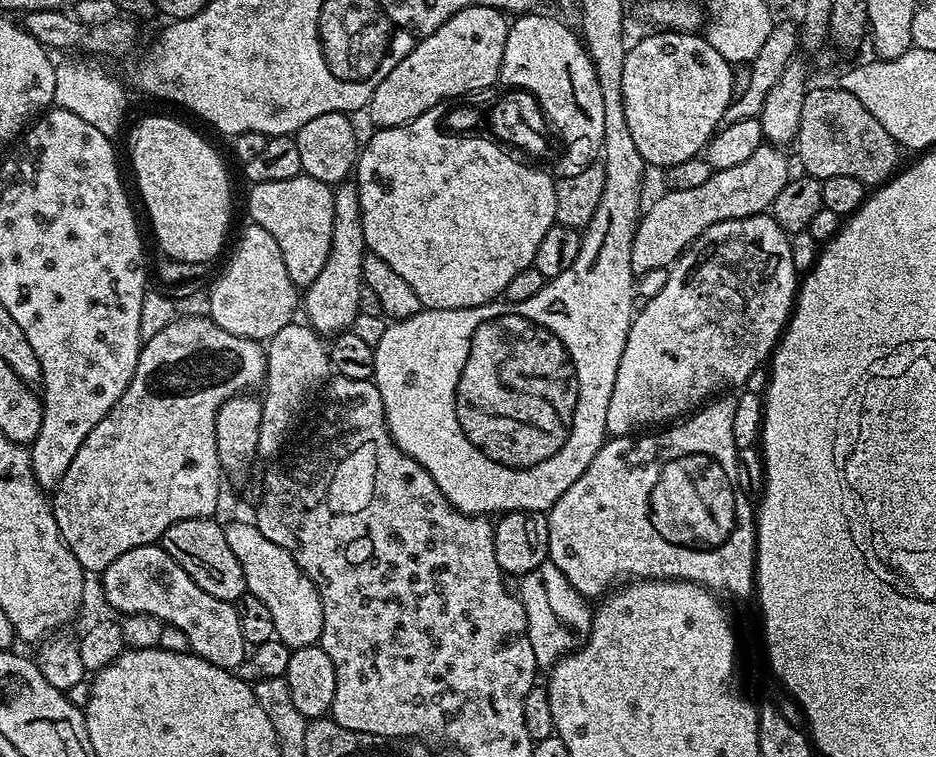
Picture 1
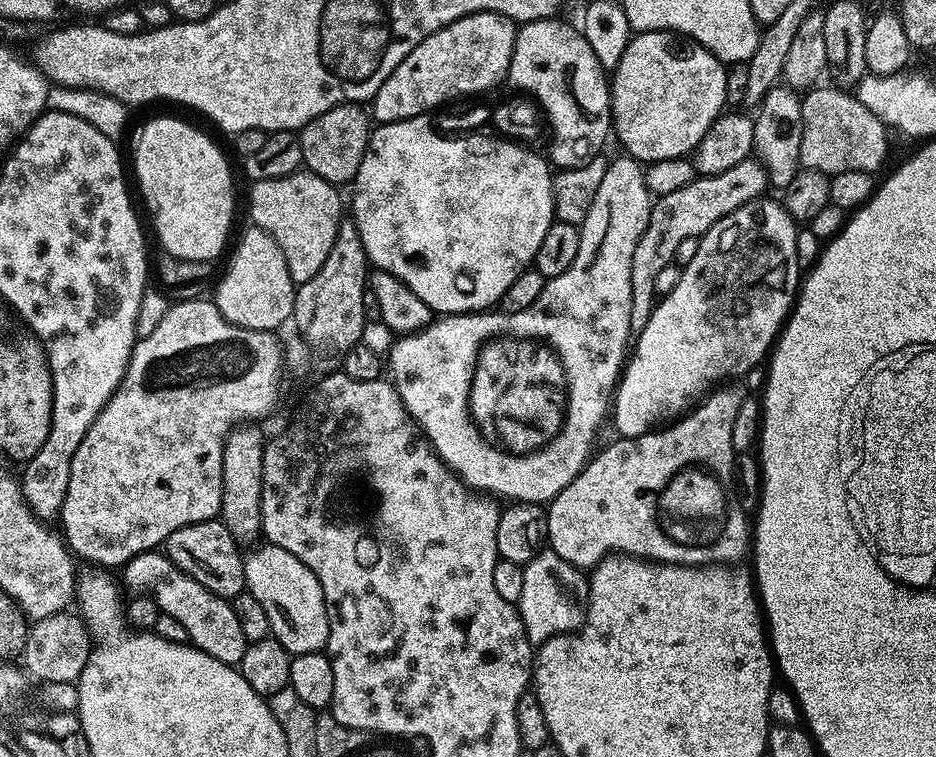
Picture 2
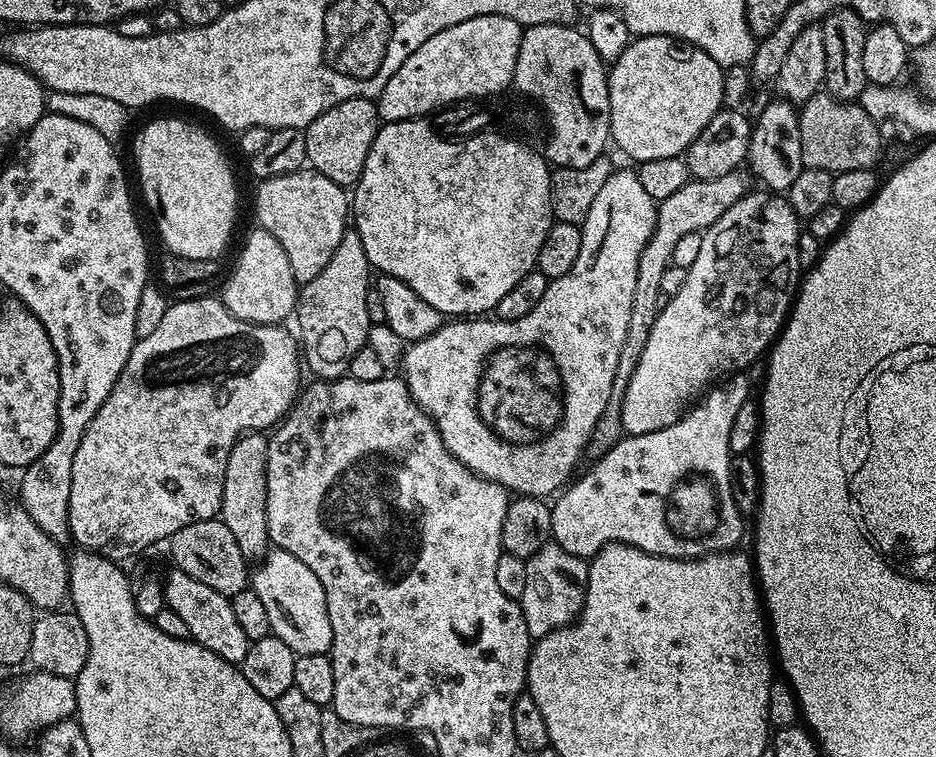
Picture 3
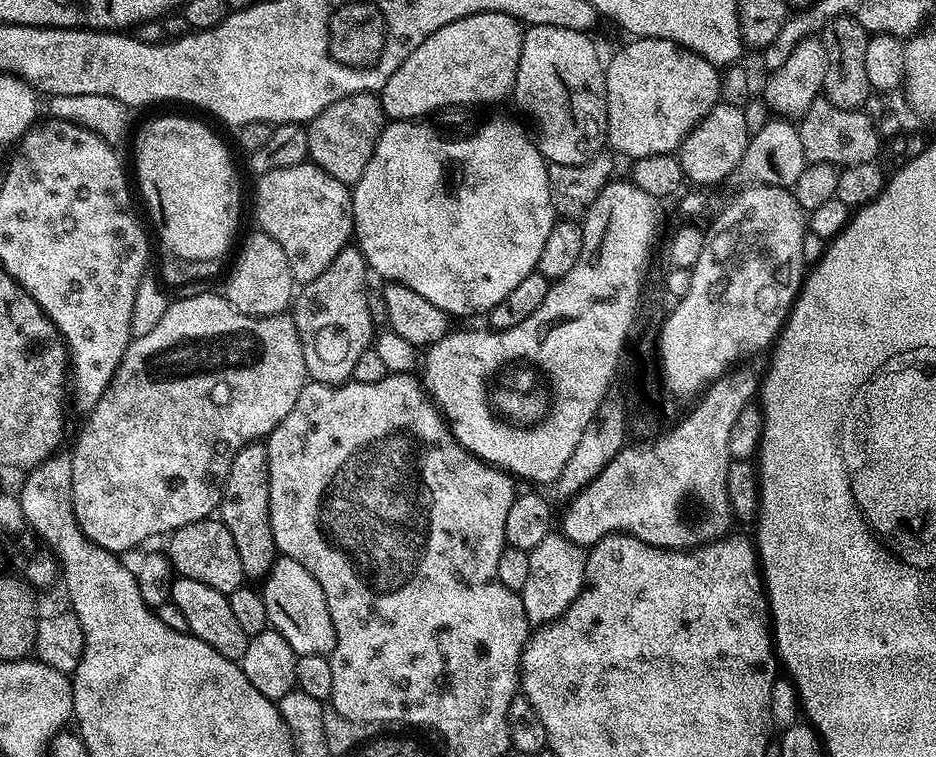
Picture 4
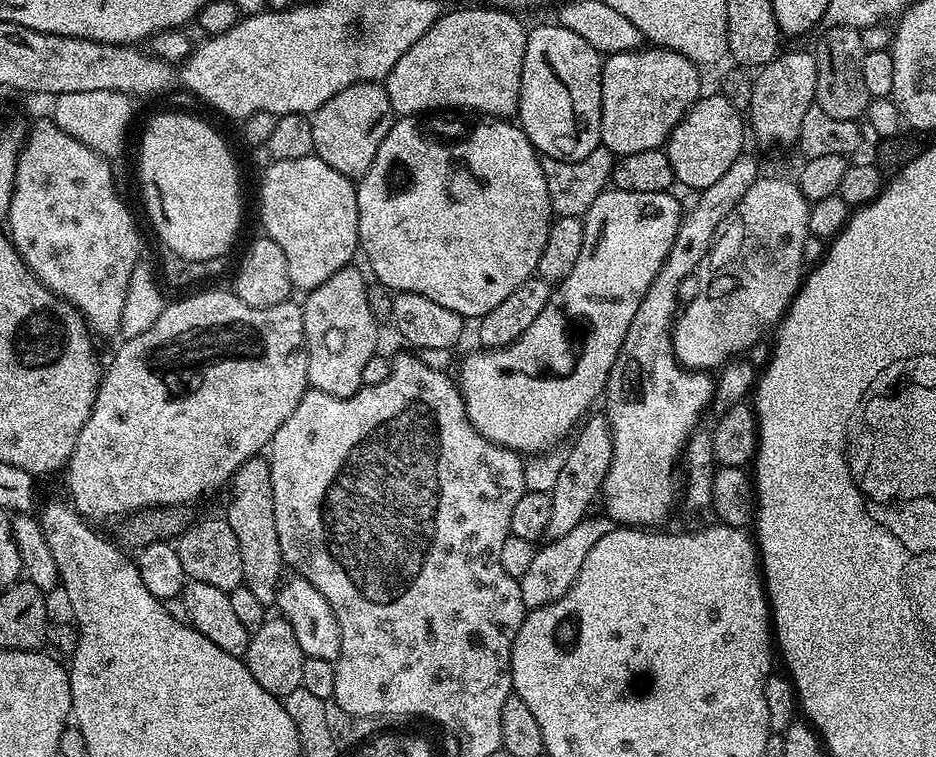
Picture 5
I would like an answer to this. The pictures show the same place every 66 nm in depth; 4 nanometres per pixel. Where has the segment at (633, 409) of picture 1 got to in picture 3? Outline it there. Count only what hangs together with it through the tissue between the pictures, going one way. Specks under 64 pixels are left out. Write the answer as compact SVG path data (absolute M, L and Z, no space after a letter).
M753 190L734 202L734 206L730 206L730 210L726 210L718 222L704 229L698 258L694 258L692 265L687 268L682 290L670 297L658 314L645 349L638 358L637 368L626 386L621 418L627 435L641 436L670 426L684 415L689 405L705 389L729 374L747 369L749 364L761 359L779 337L802 280L802 224L783 195L771 190L760 191L764 192Z

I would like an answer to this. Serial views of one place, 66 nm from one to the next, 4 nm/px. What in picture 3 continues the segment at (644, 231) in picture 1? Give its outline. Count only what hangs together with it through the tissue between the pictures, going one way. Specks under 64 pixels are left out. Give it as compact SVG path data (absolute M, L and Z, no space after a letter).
M737 170L730 174L722 174L722 178L713 180L689 179L688 183L682 186L682 190L678 190L678 194L670 194L670 198L659 201L656 209L656 225L642 250L642 258L638 258L638 282L634 282L634 303L631 306L630 326L627 328L626 341L622 344L618 369L615 370L611 386L610 396L616 396L616 420L621 418L626 386L629 385L630 378L637 368L638 358L645 349L650 330L653 329L658 314L667 304L666 296L660 291L660 286L662 274L665 274L668 266L672 264L674 246L686 234L703 233L705 228L718 222L718 218L722 218L722 214L726 214L726 210L730 210L734 202L748 195L753 188L753 177L747 171Z

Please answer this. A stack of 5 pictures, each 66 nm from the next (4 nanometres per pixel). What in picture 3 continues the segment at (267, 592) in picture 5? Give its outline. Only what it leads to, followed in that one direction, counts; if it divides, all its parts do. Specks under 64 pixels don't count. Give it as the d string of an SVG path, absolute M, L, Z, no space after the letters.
M263 431L246 432L234 442L230 450L230 458L226 458L226 478L222 486L222 502L219 519L223 520L226 530L234 534L234 542L238 542L238 550L242 550L245 560L259 562L268 555L270 541L268 539L268 523L266 522L266 462L268 461L269 437Z

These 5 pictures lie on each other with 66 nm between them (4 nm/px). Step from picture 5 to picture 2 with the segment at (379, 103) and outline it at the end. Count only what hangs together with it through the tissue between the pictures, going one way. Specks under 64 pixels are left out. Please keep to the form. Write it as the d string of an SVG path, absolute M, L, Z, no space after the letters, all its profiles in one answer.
M359 103L339 104L314 118L299 129L303 167L318 178L337 186L355 181L358 166L362 166L364 151L368 148L370 116Z

